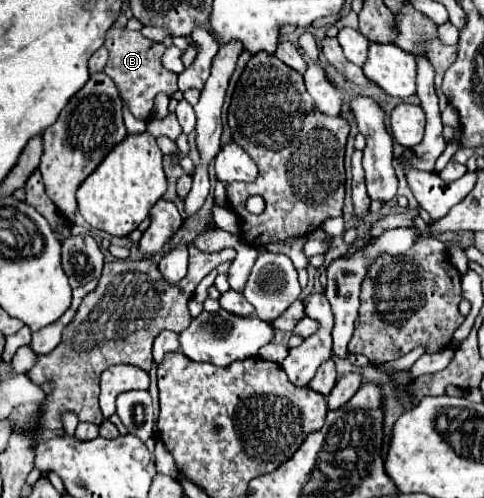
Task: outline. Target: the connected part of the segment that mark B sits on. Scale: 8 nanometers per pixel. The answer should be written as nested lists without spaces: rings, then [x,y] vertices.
[[[112,27],[108,33],[106,33],[106,41],[104,41],[104,47],[108,49],[110,53],[110,59],[106,63],[106,69],[104,73],[116,83],[122,99],[128,103],[132,115],[136,119],[142,119],[142,121],[148,121],[150,115],[152,115],[152,105],[154,105],[154,97],[158,93],[166,93],[166,95],[172,95],[178,85],[178,75],[176,73],[170,73],[162,67],[162,53],[166,51],[166,47],[162,43],[156,43],[156,41],[150,41],[146,39],[140,31],[130,31],[126,27],[122,29],[116,29]]]

